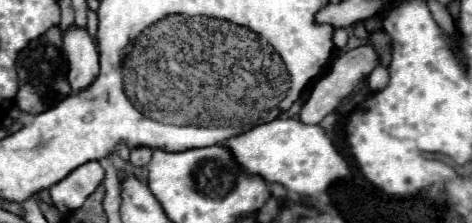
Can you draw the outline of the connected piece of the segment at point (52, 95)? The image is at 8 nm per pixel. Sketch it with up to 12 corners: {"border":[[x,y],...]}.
{"border":[[62,30],[18,58],[20,110],[40,114],[72,90]]}

